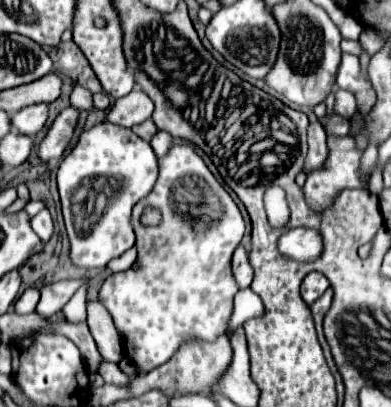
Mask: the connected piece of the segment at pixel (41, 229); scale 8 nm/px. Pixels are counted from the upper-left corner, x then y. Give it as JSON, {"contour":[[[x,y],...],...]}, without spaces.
{"contour":[[[43,208],[37,216],[31,218],[31,228],[41,238],[43,244],[51,238],[51,234],[53,234],[53,222],[51,222],[51,214],[49,214],[47,208]]]}

